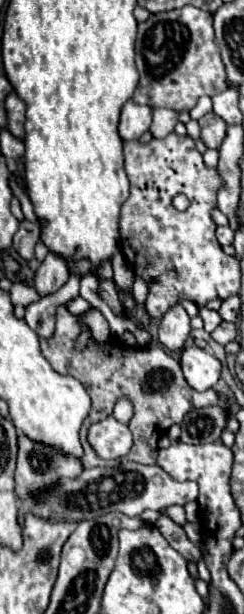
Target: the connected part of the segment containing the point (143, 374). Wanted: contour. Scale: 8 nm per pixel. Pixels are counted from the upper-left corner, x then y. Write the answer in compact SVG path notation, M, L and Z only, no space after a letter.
M59 306L55 334L49 340L41 340L41 352L49 360L49 364L53 366L55 372L77 378L91 396L93 406L91 406L87 424L81 426L81 444L85 450L81 462L85 468L103 466L103 460L99 460L93 454L93 450L87 442L89 424L93 424L101 418L107 418L113 412L115 402L123 396L129 396L131 402L135 404L135 414L129 422L129 430L133 434L133 448L127 454L127 460L139 462L139 464L155 464L159 438L169 430L169 426L183 422L183 418L189 410L219 404L219 394L215 390L207 390L207 392L199 394L193 388L189 388L189 384L183 378L179 362L173 360L171 356L167 356L163 352L163 348L149 346L149 348L139 348L139 350L127 350L127 348L121 348L121 344L115 338L111 338L103 346L97 346L91 340L83 352L75 350L75 338L79 336L79 332L83 328L85 326L77 322L77 316L71 316L65 306Z

